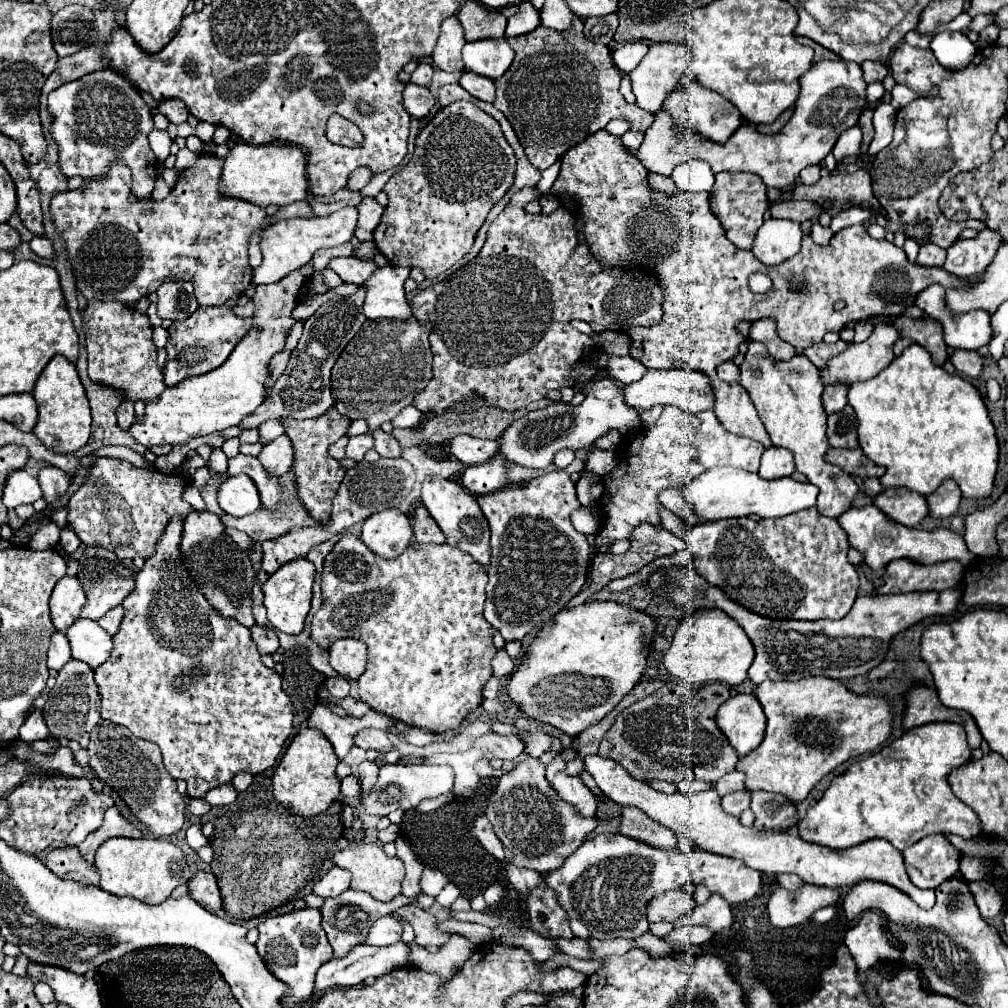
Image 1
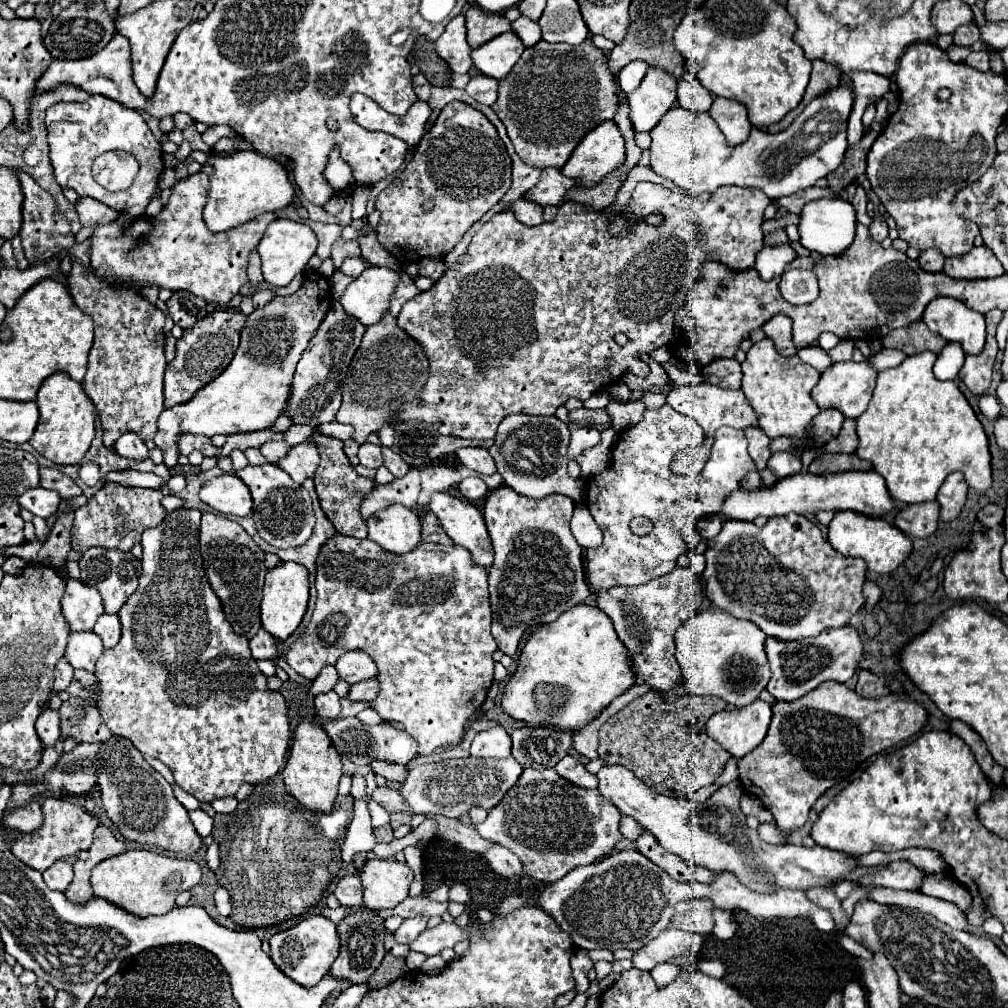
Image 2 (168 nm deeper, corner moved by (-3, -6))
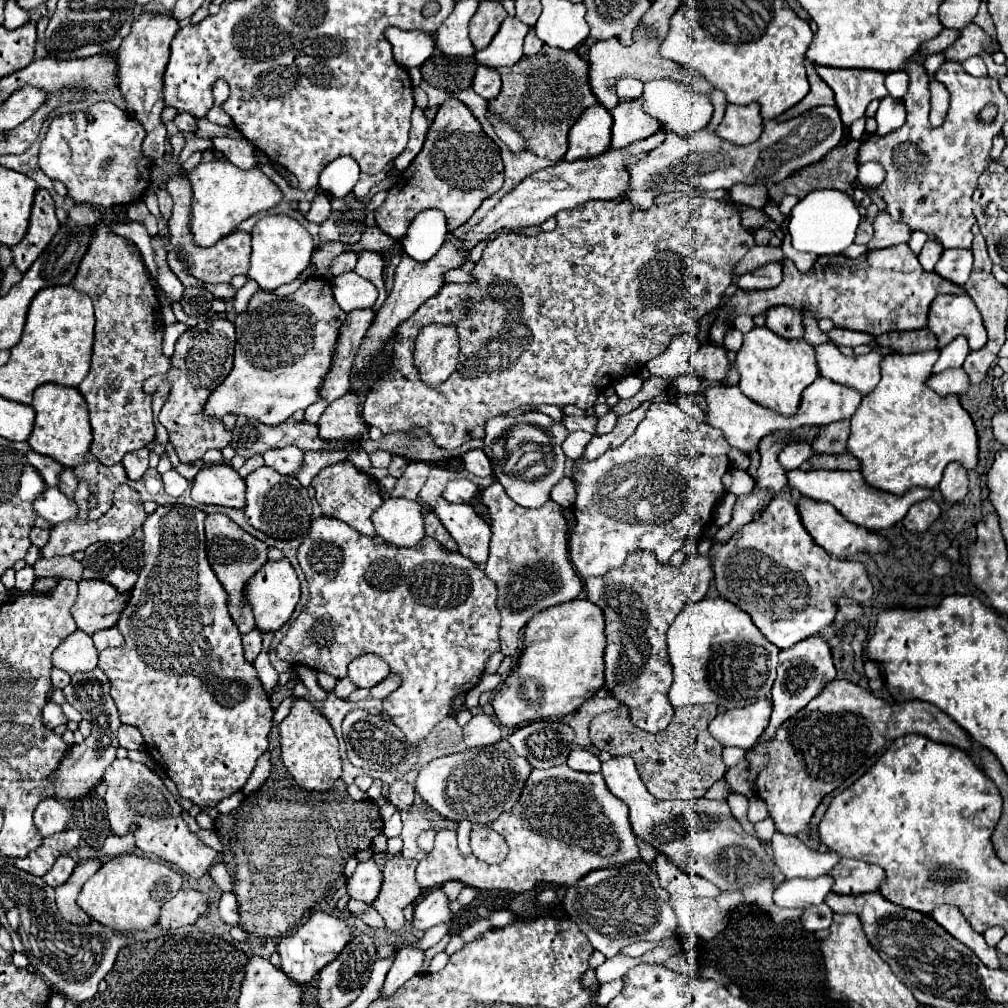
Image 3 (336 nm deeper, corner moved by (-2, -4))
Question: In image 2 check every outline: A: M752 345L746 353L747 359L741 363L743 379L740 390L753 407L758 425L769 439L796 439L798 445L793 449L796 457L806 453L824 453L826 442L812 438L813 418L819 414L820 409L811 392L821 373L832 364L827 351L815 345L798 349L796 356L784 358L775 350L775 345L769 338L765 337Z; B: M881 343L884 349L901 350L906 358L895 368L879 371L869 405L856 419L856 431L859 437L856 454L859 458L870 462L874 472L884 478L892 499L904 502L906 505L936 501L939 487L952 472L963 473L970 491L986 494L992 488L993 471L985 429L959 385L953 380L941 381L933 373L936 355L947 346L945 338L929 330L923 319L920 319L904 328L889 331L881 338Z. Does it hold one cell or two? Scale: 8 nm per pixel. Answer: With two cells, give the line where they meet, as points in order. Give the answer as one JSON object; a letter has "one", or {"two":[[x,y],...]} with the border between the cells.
{"A":{"two":[[796,354],[808,363],[820,373]]},"B":{"two":[[935,355],[925,350],[906,356]]}}

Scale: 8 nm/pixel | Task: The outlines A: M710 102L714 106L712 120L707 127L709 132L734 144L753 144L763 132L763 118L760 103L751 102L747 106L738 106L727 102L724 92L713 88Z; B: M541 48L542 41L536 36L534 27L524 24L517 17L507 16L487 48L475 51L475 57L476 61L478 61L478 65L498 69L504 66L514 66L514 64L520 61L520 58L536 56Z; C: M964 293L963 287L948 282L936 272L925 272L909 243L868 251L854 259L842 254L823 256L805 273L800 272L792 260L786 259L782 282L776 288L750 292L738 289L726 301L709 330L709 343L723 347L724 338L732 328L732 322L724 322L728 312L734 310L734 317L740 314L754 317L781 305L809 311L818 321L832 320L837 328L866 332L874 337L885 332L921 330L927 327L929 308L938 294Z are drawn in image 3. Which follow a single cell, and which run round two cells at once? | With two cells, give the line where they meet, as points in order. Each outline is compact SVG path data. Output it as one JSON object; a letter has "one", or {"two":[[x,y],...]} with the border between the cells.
{"A":{"two":[[728,103],[725,106],[725,112],[715,132]]},"B":{"two":[[531,27],[522,44],[523,56]]},"C":"one"}

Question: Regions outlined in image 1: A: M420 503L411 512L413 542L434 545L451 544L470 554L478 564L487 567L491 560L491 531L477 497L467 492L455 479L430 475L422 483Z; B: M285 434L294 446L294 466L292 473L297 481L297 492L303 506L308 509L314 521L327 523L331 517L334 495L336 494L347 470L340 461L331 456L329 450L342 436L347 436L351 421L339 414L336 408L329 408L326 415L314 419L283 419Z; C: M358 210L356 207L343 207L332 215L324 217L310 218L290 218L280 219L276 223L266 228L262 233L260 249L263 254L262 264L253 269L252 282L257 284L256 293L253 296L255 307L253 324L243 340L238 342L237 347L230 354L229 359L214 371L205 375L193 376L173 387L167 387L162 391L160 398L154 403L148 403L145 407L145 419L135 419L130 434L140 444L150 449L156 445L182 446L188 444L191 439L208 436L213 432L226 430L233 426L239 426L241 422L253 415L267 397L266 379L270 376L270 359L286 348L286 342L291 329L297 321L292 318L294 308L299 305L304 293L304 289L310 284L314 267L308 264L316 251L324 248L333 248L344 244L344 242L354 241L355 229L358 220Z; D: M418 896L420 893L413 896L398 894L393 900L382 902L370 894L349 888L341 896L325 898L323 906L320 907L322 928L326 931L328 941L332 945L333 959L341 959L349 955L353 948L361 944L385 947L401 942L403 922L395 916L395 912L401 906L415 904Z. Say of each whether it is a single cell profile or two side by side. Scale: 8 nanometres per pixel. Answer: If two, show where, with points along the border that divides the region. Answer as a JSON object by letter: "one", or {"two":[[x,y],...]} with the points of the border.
{"A":{"two":[[419,504],[427,510],[443,533],[446,542]]},"B":"one","C":{"two":[[307,264],[305,263],[301,267],[290,271],[277,281],[258,285]]},"D":{"two":[[394,916],[389,914],[380,917],[370,927],[364,940],[365,942]]}}

